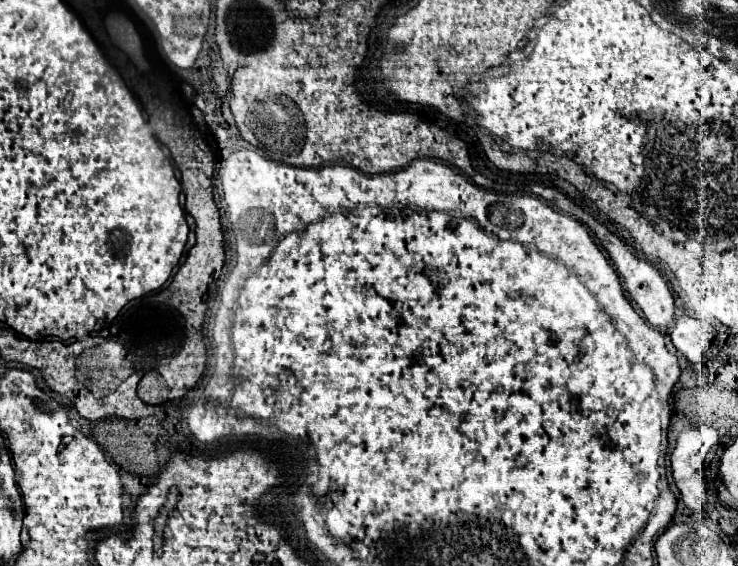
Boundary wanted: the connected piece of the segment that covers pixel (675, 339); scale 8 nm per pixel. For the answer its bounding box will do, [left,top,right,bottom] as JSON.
[672,317,714,363]

